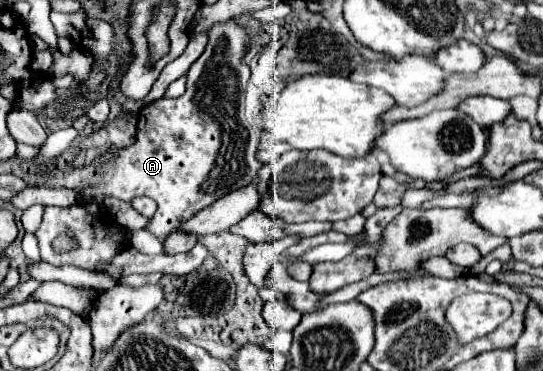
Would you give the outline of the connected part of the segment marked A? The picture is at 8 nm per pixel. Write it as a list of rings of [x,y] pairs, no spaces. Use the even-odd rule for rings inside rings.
[[[233,21],[213,25],[209,29],[209,43],[203,55],[189,69],[185,95],[177,99],[163,97],[159,101],[145,105],[137,117],[135,143],[125,147],[119,153],[117,163],[111,161],[105,167],[101,167],[97,165],[99,159],[95,159],[91,165],[85,165],[73,171],[61,171],[61,169],[43,171],[41,177],[43,177],[45,187],[73,189],[81,201],[91,201],[91,199],[101,201],[103,199],[101,195],[113,195],[123,201],[131,201],[143,195],[151,197],[157,201],[159,209],[149,223],[149,231],[155,233],[163,241],[169,233],[173,233],[181,225],[181,221],[193,217],[197,211],[211,205],[221,195],[227,195],[229,191],[237,191],[253,183],[261,163],[255,157],[257,145],[259,145],[259,133],[255,131],[253,125],[247,123],[247,117],[245,117],[245,87],[251,75],[249,65],[243,61],[247,53],[247,43],[249,43],[249,37],[241,25]]]

